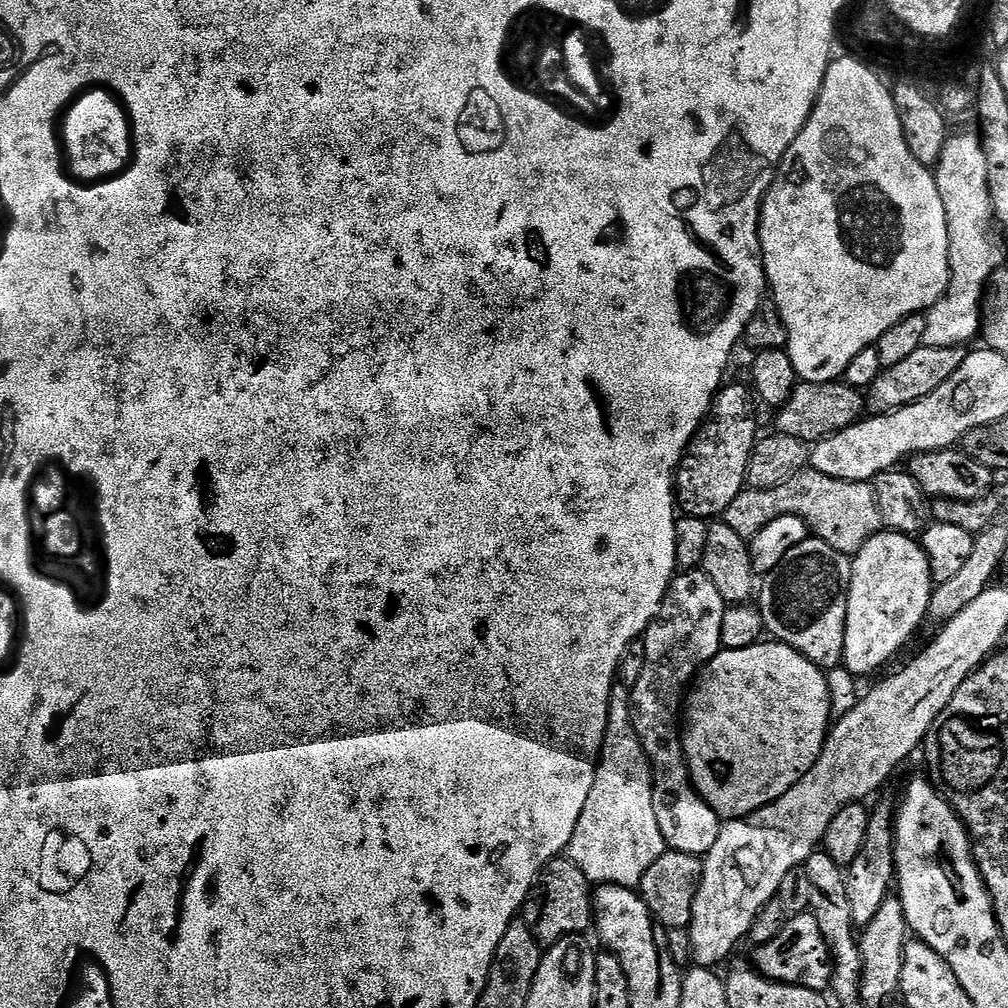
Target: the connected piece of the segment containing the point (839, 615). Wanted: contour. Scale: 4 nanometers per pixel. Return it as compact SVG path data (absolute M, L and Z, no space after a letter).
M809 538L806 542L798 542L759 585L758 607L767 635L773 641L798 650L798 654L819 668L839 669L844 663L852 562L853 557L834 550L834 546L826 546L821 540Z

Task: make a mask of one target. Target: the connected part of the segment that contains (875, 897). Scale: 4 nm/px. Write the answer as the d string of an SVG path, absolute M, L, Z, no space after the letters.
M880 804L871 813L869 826L866 827L866 838L858 856L854 858L852 864L847 866L844 881L846 882L846 899L850 901L850 918L856 923L857 929L863 930L869 922L874 919L874 914L878 914L882 902L893 891L896 879L896 830L894 827L893 805Z

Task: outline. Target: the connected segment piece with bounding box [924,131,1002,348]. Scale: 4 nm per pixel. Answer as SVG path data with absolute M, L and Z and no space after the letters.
M975 131L960 132L949 135L946 146L942 146L942 154L940 160L934 166L934 175L936 177L936 185L938 186L938 194L942 198L942 206L946 206L946 226L948 227L948 241L950 242L950 282L948 288L944 291L944 297L935 304L933 308L929 308L926 313L926 338L924 339L924 347L926 348L959 348L968 341L977 339L980 336L980 306L984 303L984 289L988 286L988 280L992 277L993 272L1001 267L1000 248L996 245L996 240L992 237L992 228L994 232L994 221L992 219L992 207L990 206L990 194L988 193L988 183L986 182L986 154L982 154L982 146L980 145L980 137Z

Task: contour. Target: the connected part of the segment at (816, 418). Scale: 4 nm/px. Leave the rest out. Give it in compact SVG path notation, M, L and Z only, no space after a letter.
M799 381L788 401L777 411L777 432L803 440L811 446L855 424L864 412L864 398L859 389L839 381L806 383Z

